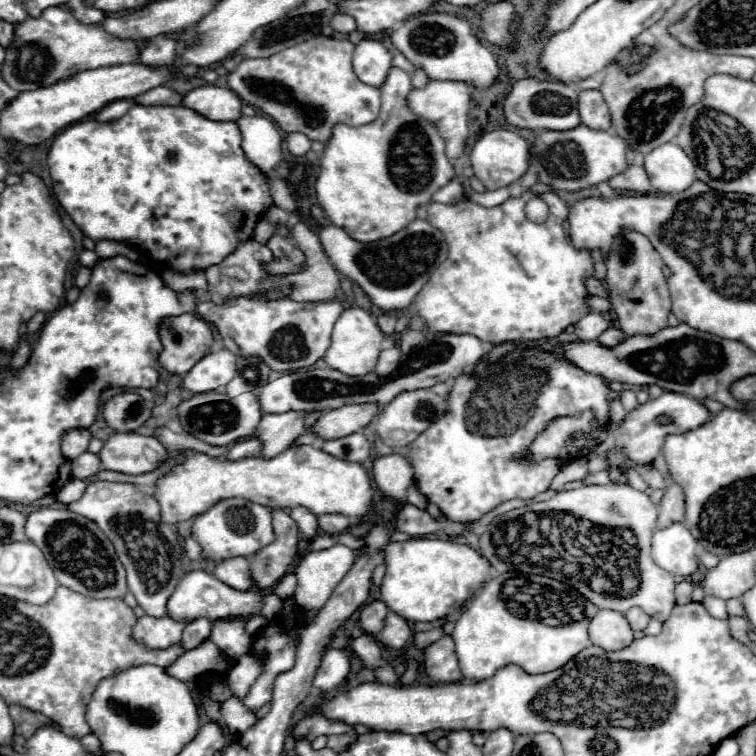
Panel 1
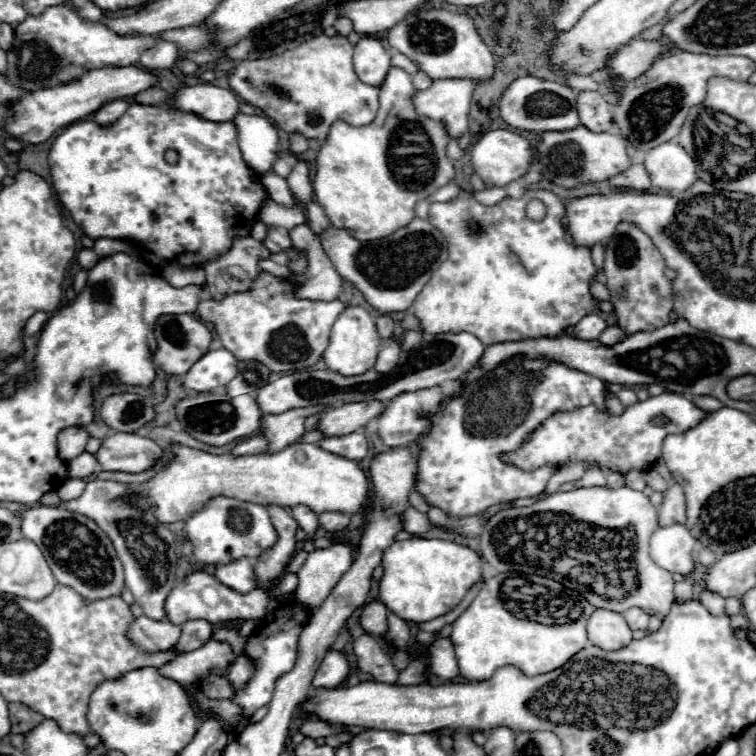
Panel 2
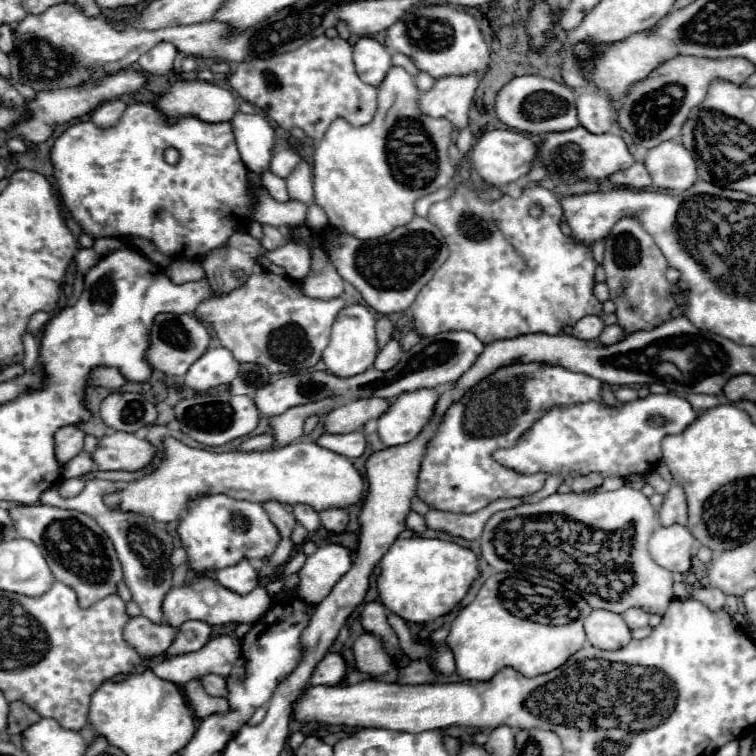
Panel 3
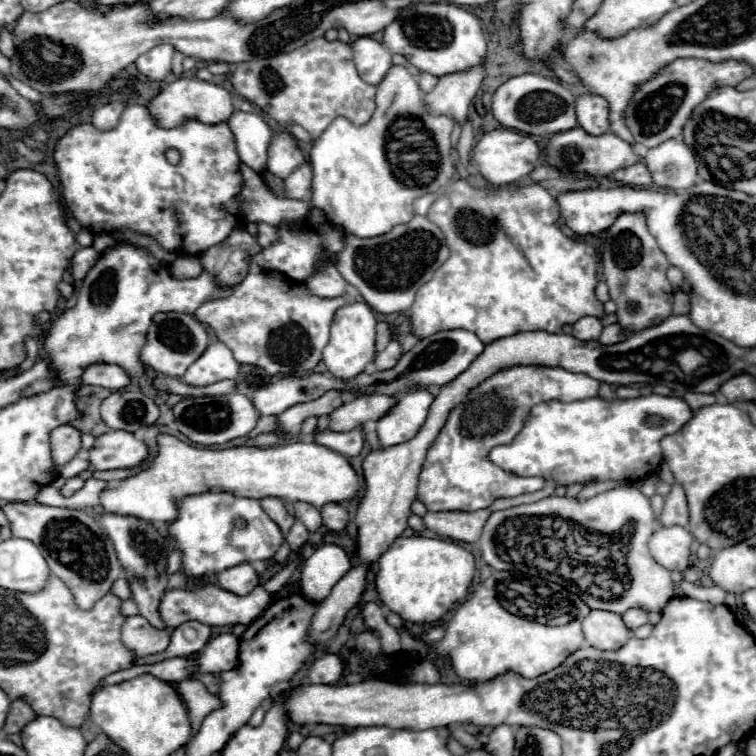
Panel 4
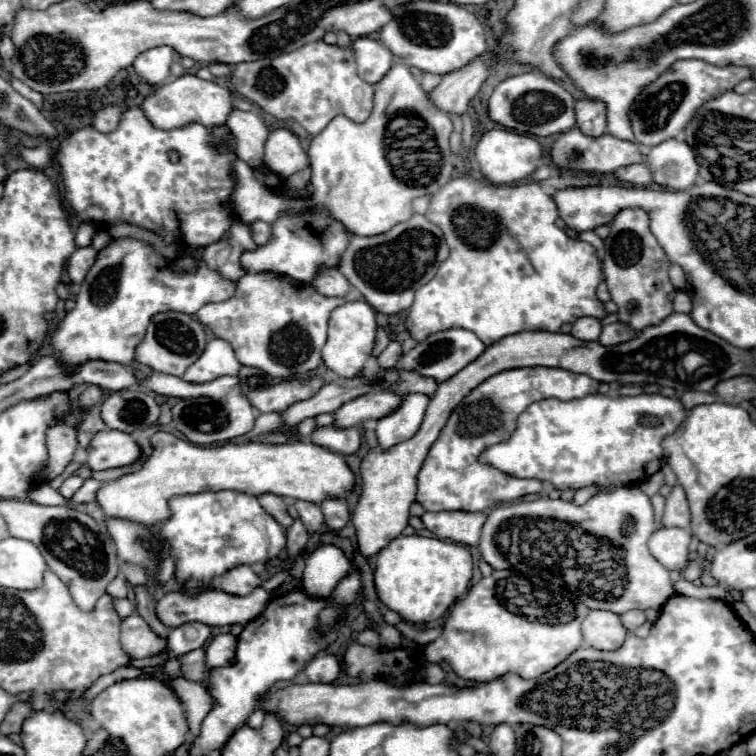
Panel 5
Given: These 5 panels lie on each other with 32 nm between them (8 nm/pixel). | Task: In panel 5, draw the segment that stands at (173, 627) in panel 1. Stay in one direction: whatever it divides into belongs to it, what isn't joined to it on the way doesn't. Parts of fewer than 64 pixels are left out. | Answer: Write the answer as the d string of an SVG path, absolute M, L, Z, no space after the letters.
M132 614L122 622L120 644L132 658L146 658L162 652L168 640L164 636L158 636L140 614Z

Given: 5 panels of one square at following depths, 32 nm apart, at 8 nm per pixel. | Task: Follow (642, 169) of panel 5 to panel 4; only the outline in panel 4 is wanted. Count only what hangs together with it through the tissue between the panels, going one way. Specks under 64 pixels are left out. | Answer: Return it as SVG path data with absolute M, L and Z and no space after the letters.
M636 162L636 164L628 166L628 168L616 170L612 174L612 180L618 182L618 184L624 184L624 186L632 186L632 188L652 186L652 176L650 176L646 164L642 164L642 162Z

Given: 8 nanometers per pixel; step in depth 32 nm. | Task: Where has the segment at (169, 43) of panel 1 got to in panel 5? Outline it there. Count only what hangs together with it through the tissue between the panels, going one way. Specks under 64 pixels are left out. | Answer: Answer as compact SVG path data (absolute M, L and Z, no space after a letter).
M158 46L144 54L140 54L134 60L134 70L138 76L142 76L148 84L164 84L170 78L170 66L172 66L174 50L170 46Z

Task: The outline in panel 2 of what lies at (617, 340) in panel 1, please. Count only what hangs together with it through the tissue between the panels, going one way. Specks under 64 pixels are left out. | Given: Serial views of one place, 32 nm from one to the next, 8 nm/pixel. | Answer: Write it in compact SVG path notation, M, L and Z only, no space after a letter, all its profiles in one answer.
M608 326L608 328L600 334L598 342L604 344L604 346L614 346L614 344L618 344L618 342L624 340L624 338L626 338L626 334L624 334L618 326Z

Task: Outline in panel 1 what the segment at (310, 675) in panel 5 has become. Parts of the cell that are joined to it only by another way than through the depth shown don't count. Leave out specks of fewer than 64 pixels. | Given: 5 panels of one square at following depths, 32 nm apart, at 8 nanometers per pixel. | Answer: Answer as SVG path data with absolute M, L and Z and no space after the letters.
M326 648L316 672L316 688L320 692L330 692L346 680L348 672L350 672L348 654L340 648Z

